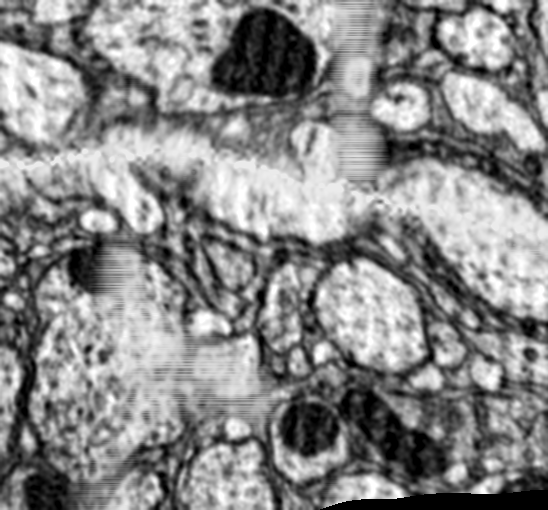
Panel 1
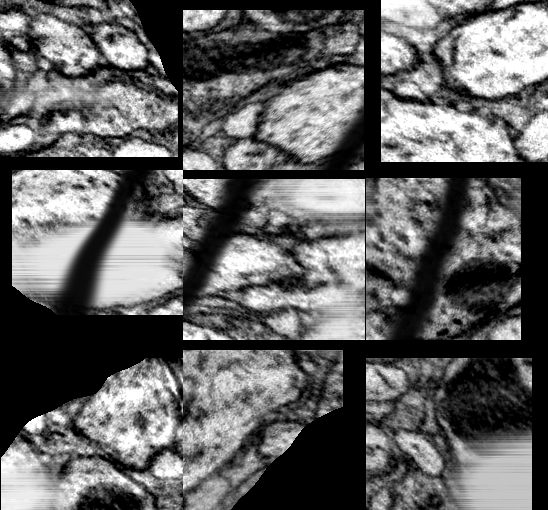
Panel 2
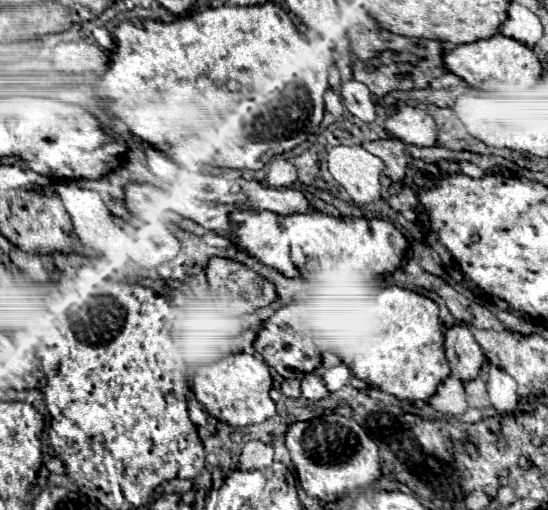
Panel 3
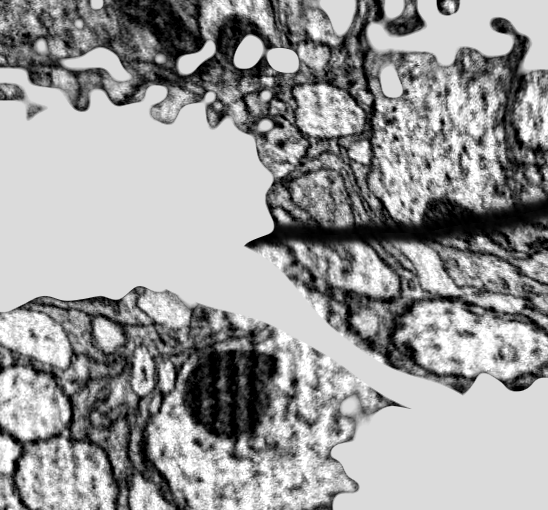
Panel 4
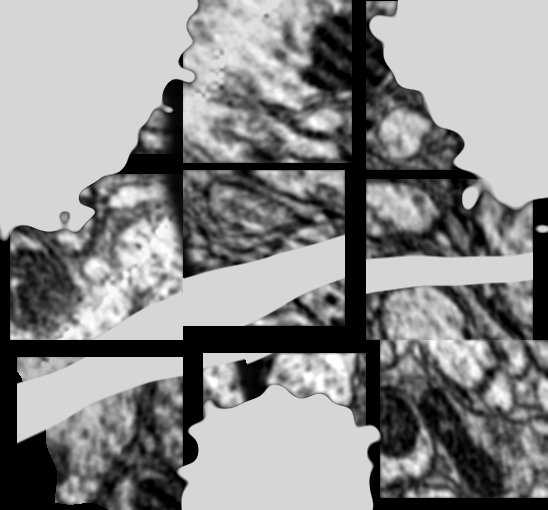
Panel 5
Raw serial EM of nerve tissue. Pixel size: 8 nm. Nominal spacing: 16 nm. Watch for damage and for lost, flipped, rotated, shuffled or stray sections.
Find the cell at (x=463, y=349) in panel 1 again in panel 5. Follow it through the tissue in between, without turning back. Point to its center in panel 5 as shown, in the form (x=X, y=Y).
(x=514, y=355)

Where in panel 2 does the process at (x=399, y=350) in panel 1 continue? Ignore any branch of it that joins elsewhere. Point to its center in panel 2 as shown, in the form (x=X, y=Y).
(x=336, y=110)

